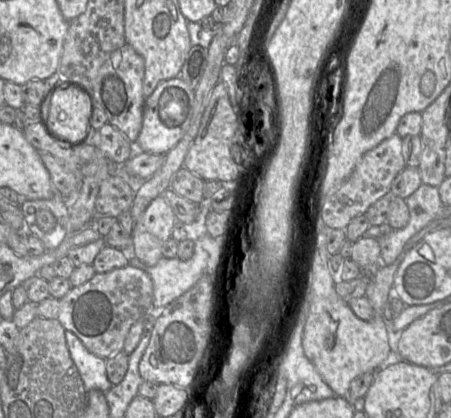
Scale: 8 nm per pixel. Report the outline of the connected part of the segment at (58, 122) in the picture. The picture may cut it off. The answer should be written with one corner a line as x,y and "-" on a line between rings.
58,86
52,94
46,129
56,138
72,143
84,137
93,112
92,98
77,87

